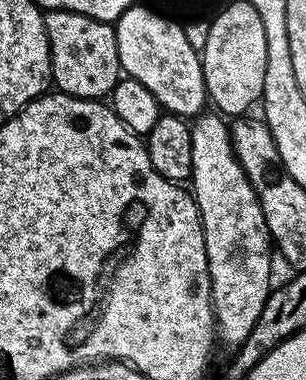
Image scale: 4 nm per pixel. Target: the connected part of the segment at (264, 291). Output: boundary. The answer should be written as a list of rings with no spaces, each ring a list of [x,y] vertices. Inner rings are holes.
[[[202,112],[191,123],[190,190],[199,209],[203,238],[206,244],[207,270],[211,278],[212,312],[216,318],[217,337],[223,344],[235,348],[244,343],[262,314],[262,308],[272,291],[270,264],[274,246],[267,230],[264,214],[251,183],[239,164],[230,138],[227,121],[216,112]]]

